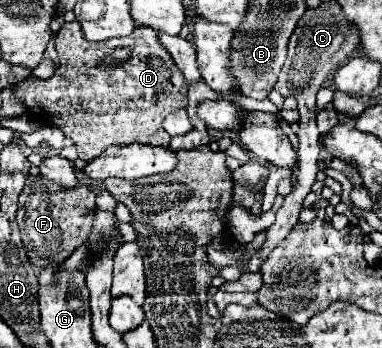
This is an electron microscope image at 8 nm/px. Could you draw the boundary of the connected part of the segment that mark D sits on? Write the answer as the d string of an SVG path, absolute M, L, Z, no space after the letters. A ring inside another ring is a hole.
M79 21L65 23L55 35L55 49L59 55L59 67L55 75L47 81L43 79L25 79L17 85L17 97L27 109L41 119L43 123L59 127L65 137L77 145L79 159L91 161L99 157L105 149L113 145L141 143L143 145L168 147L171 136L162 128L162 122L169 113L187 107L187 83L179 75L179 67L159 43L151 27L137 27L131 35L123 39L107 39L103 43L91 43L83 39Z

